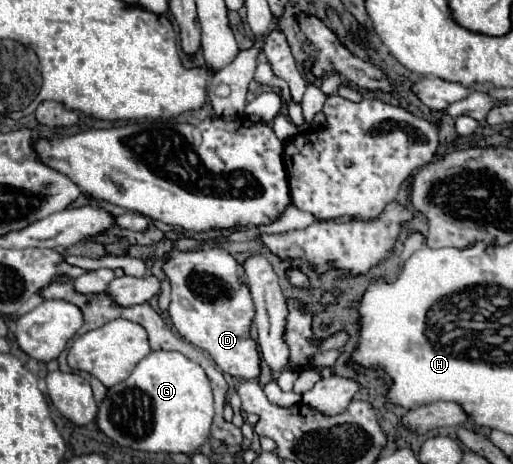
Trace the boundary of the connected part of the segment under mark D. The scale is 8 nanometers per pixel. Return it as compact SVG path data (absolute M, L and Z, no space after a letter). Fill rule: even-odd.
M224 248L172 252L164 264L164 272L172 286L168 312L180 336L208 352L222 372L242 380L256 380L262 364L258 342L250 336L256 308L244 268L236 258Z

